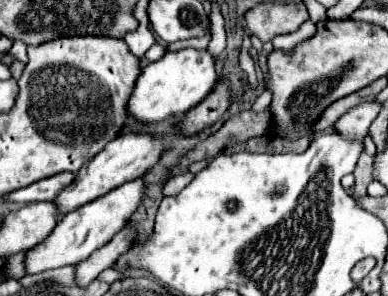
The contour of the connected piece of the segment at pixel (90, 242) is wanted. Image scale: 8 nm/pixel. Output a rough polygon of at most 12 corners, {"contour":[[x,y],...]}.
{"contour":[[133,179],[67,213],[27,251],[27,271],[85,261],[139,209]]}

